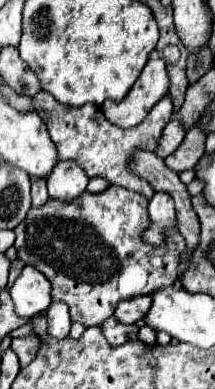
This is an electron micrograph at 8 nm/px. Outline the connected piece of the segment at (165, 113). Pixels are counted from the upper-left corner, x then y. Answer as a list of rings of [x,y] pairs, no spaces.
[[[39,91],[33,97],[35,107],[41,107],[49,113],[49,121],[47,121],[47,129],[49,135],[57,147],[57,157],[59,161],[71,159],[77,161],[83,171],[87,173],[87,177],[105,177],[109,179],[113,185],[121,185],[125,189],[137,191],[141,195],[145,195],[147,199],[153,197],[153,187],[149,187],[149,183],[145,183],[143,179],[139,179],[137,175],[133,175],[127,169],[129,163],[129,153],[135,147],[147,147],[147,151],[155,151],[157,141],[161,137],[161,131],[165,129],[165,125],[171,121],[173,115],[173,103],[171,97],[165,95],[145,117],[145,121],[141,121],[139,125],[131,127],[131,129],[121,129],[115,127],[113,123],[109,123],[101,111],[101,107],[87,103],[83,107],[69,107],[69,105],[61,105],[57,99],[53,99],[51,93],[47,91]]]

